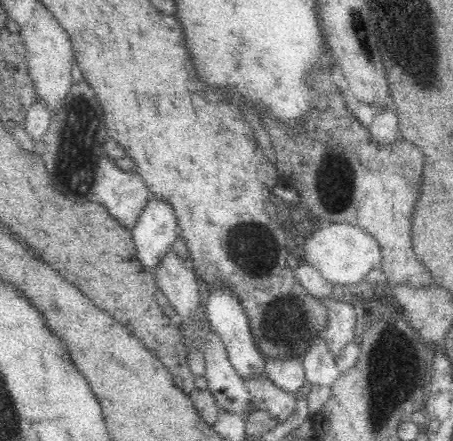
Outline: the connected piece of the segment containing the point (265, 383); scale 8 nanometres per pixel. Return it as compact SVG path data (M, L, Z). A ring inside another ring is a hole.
M266 369L255 377L246 377L243 380L250 393L254 408L264 410L276 417L278 423L283 423L294 410L298 399L296 393L280 389L266 373Z

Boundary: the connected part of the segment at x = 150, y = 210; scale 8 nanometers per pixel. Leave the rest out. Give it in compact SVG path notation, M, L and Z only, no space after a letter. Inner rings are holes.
M150 194L133 228L133 245L142 267L155 274L159 258L172 249L178 234L178 222L172 204Z

